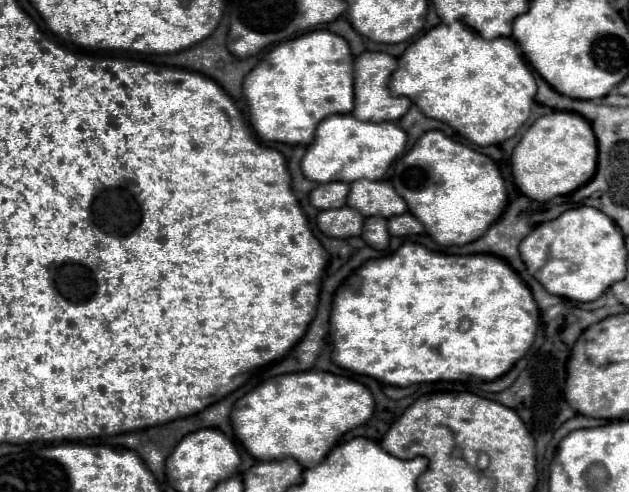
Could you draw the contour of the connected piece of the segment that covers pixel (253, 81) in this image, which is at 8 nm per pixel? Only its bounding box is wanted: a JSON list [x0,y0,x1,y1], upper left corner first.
[244,30,354,146]

